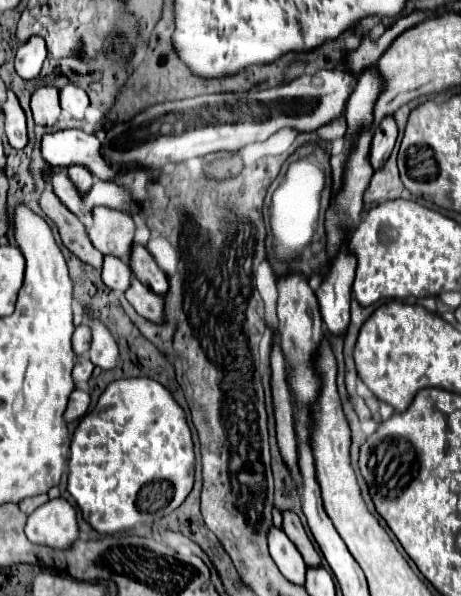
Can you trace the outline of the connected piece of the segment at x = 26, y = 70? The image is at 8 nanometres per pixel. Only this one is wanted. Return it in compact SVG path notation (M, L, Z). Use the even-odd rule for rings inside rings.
M38 35L30 37L24 45L18 47L16 53L16 73L22 79L34 79L40 69L44 59L48 57L48 49L46 49L46 41Z

